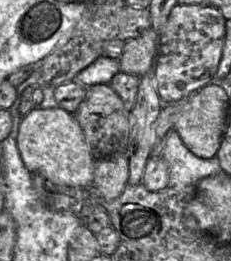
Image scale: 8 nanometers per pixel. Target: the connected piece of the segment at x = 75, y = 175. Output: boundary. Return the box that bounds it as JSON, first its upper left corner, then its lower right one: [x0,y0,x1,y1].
[17,108,95,186]

